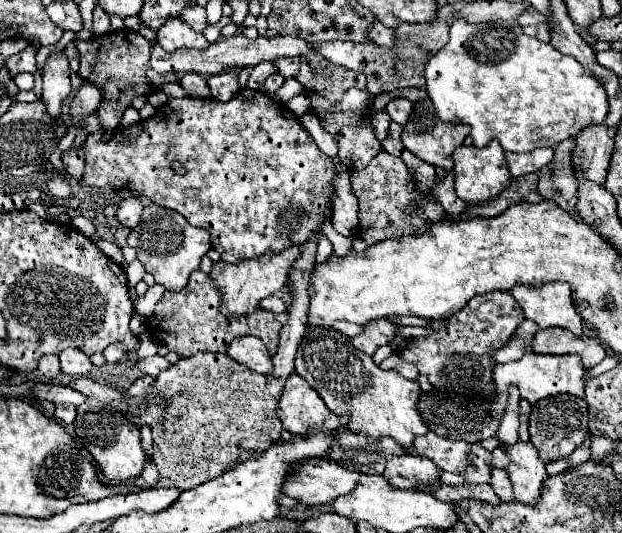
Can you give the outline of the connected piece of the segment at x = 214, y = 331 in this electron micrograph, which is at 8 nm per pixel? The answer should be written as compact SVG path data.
M198 269L190 275L190 281L182 291L178 291L178 293L166 291L164 293L164 297L156 303L156 309L154 309L152 317L148 317L146 323L148 323L148 329L154 339L158 339L162 345L166 345L168 351L174 351L182 357L192 357L198 351L226 353L228 343L232 343L232 339L246 337L246 335L260 337L264 341L264 345L268 347L270 355L276 353L278 343L280 343L282 325L276 321L274 313L260 309L242 319L226 319L224 315L218 313L218 305L220 305L220 291L212 283L212 279L204 271Z

